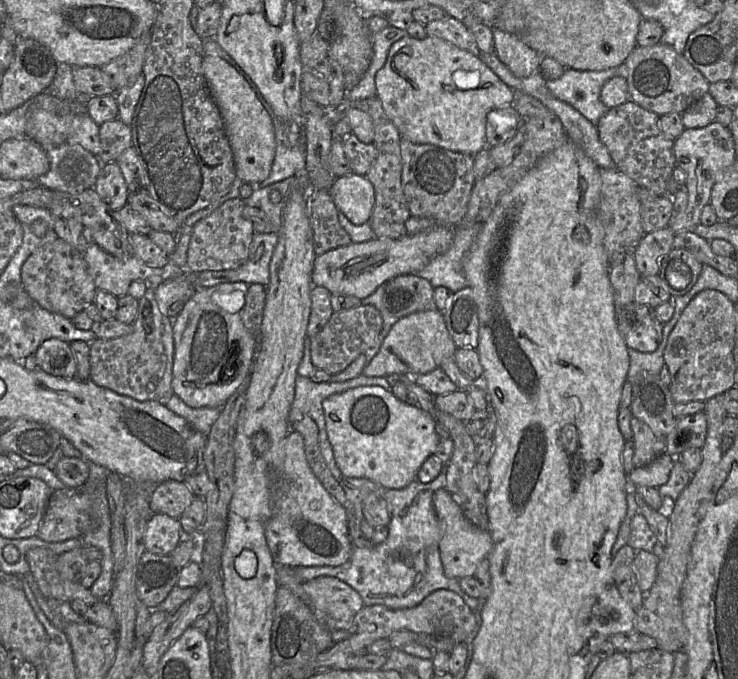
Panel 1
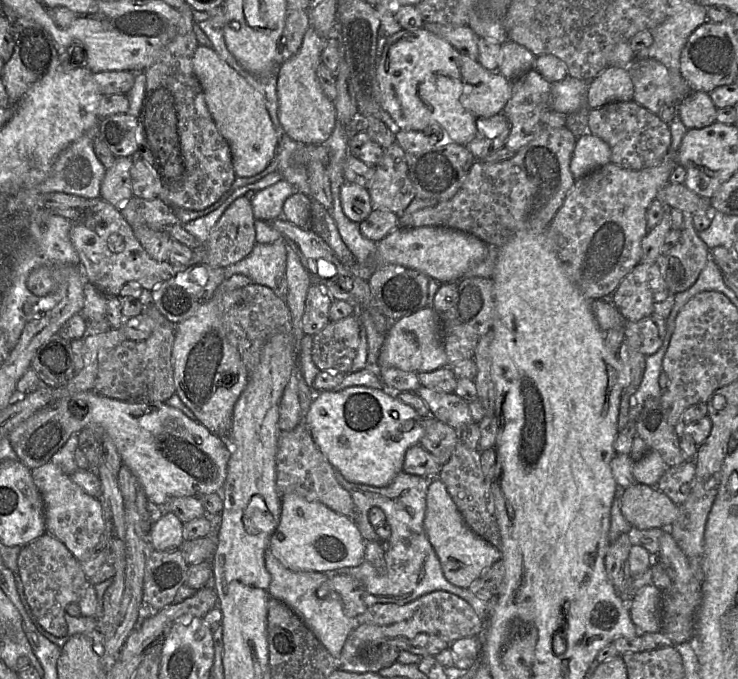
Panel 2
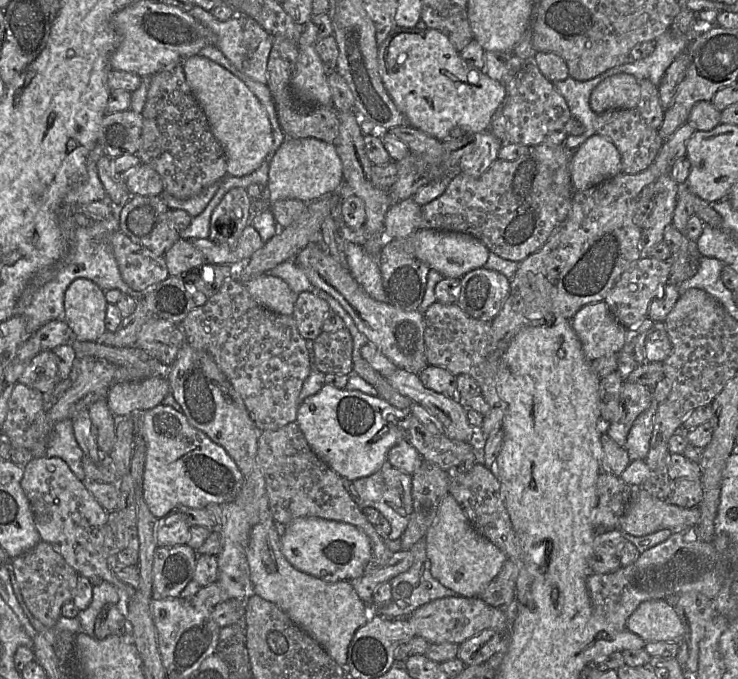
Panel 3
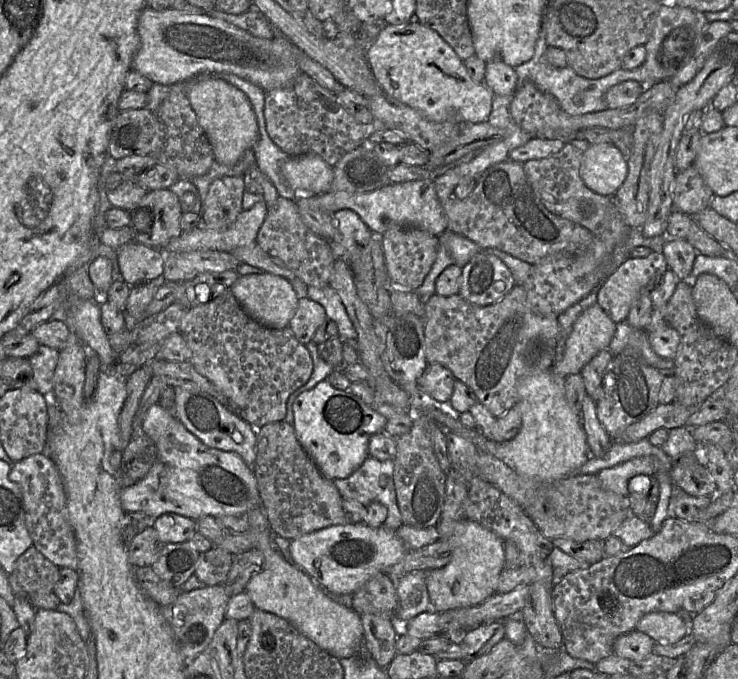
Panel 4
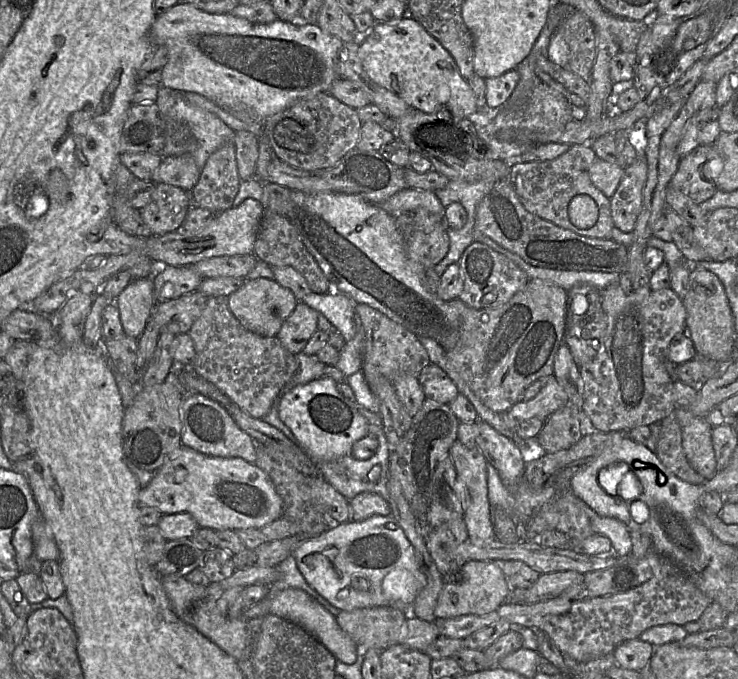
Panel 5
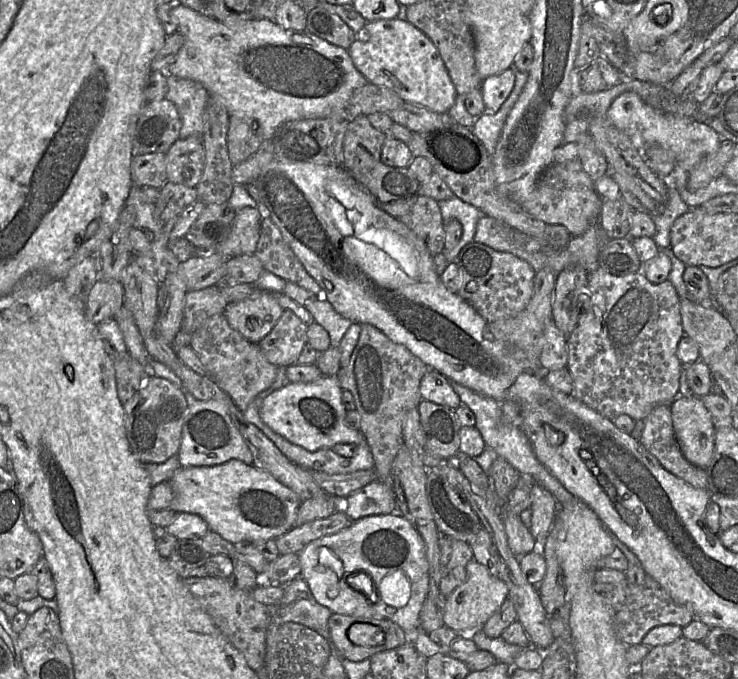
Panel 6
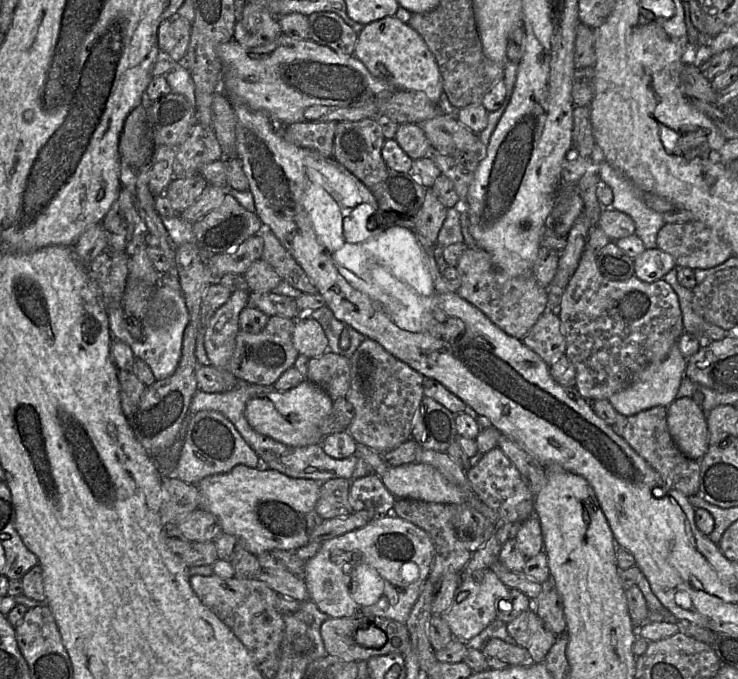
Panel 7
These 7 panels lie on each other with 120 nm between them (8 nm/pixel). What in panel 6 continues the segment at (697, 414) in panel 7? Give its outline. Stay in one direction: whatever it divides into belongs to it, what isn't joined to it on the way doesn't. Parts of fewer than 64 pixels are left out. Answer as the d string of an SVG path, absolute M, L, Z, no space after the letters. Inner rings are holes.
M693 394L678 396L670 407L675 436L684 457L706 469L714 453L716 431L709 410Z

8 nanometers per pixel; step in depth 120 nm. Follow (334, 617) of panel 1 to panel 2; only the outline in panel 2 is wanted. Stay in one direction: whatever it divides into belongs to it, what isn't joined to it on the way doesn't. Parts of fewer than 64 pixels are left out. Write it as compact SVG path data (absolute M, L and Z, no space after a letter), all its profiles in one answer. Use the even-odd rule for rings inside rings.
M330 575L328 581L318 589L318 596L325 597L330 592L338 595L345 614L351 619L356 619L365 612L367 606L363 600L361 584L351 575Z

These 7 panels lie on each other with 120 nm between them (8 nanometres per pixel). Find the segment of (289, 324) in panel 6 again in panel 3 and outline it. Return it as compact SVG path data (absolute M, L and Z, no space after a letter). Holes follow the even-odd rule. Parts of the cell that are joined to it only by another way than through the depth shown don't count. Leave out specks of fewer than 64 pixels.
M305 291L296 296L292 316L303 339L313 341L318 337L329 310L327 301L313 291Z

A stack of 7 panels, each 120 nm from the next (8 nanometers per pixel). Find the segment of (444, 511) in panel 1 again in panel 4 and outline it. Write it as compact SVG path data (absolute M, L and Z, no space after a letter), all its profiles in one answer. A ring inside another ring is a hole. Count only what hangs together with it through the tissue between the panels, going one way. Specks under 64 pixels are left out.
M463 518L460 520L442 519L436 524L439 540L446 540L452 545L451 560L442 568L426 572L426 584L430 599L430 610L445 612L448 610L477 605L496 593L499 576L505 569L504 540L479 523Z

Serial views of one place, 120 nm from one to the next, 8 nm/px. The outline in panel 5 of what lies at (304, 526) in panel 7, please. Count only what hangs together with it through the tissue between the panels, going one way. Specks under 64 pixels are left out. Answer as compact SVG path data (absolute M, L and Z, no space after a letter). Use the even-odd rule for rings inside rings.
M182 445L164 465L162 465L148 485L139 491L141 507L150 506L163 515L180 512L190 513L198 525L212 530L260 529L282 517L283 502L277 494L270 477L256 464L248 463L240 457L215 457L200 453Z

